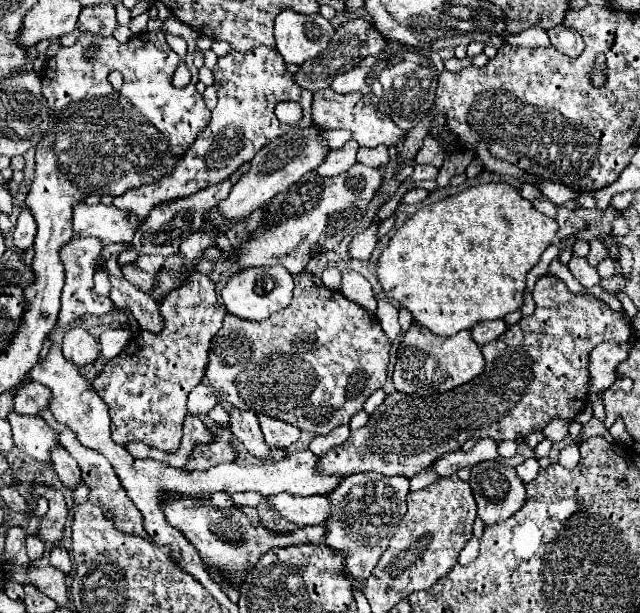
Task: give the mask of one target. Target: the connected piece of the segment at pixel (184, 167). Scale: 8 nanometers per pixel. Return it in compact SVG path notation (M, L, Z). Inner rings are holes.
M258 46L248 52L232 50L226 56L218 58L212 74L214 86L218 90L218 104L212 110L210 124L198 134L190 150L186 150L186 154L176 162L172 174L148 186L140 186L138 190L128 190L122 196L116 196L114 206L118 206L120 210L136 212L136 218L146 218L154 206L168 200L192 196L194 192L210 184L222 182L244 162L252 160L254 154L268 142L290 130L308 128L312 124L312 92L296 86L294 76L286 70L286 62L280 58L280 54L276 54L276 48ZM284 100L294 100L304 110L304 118L296 126L282 124L274 114L274 106Z

